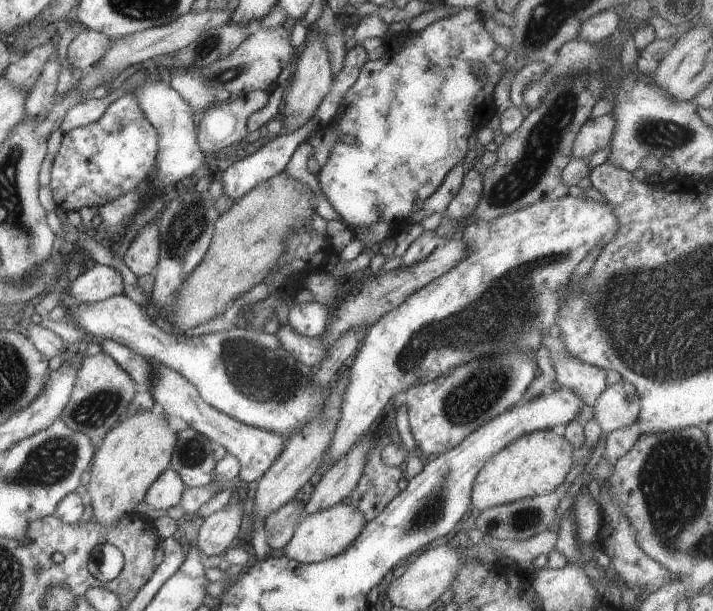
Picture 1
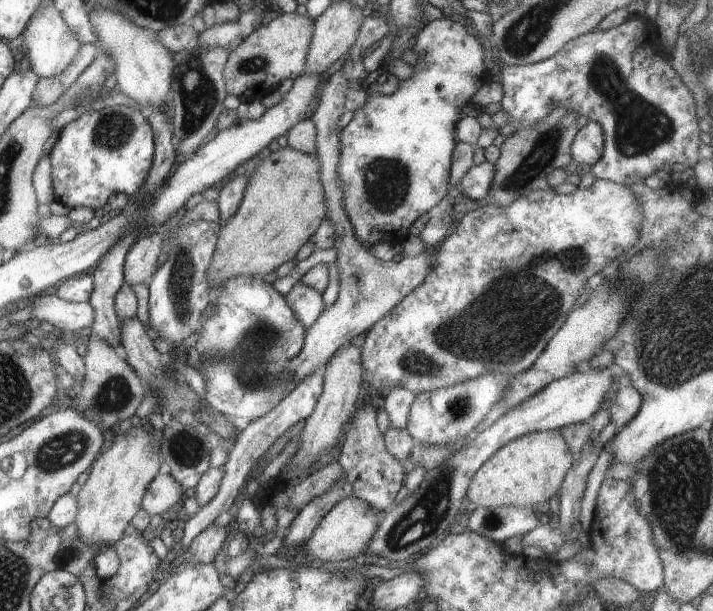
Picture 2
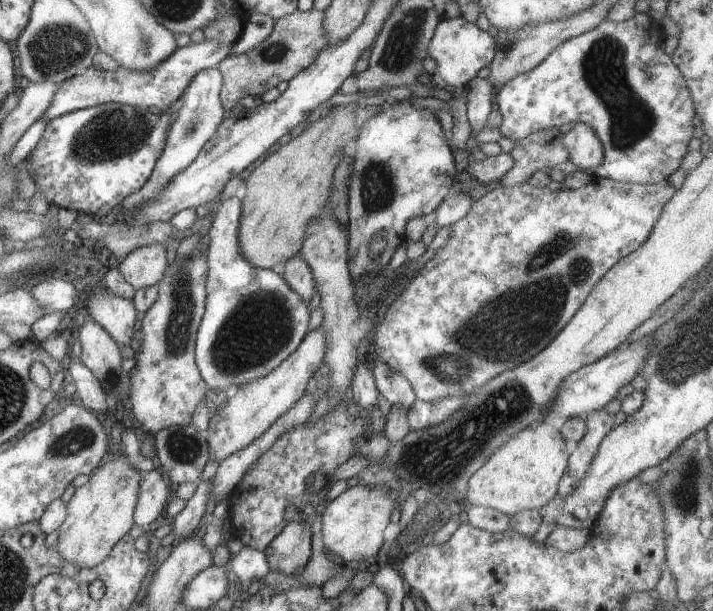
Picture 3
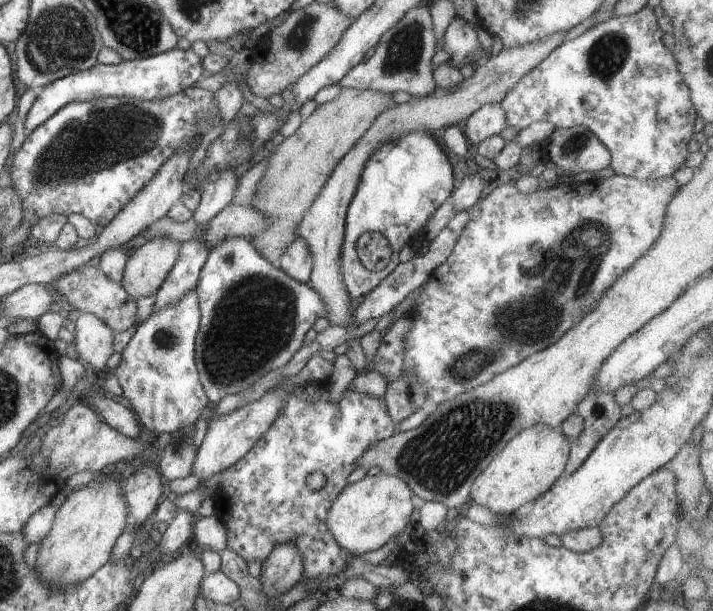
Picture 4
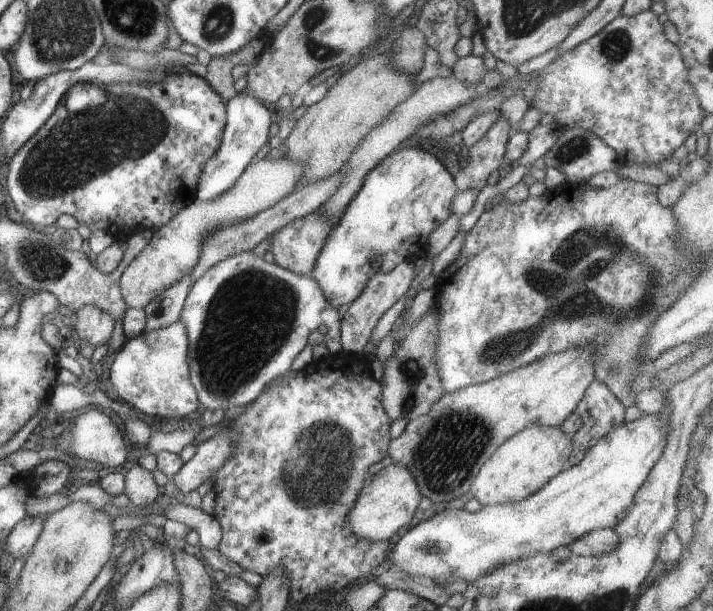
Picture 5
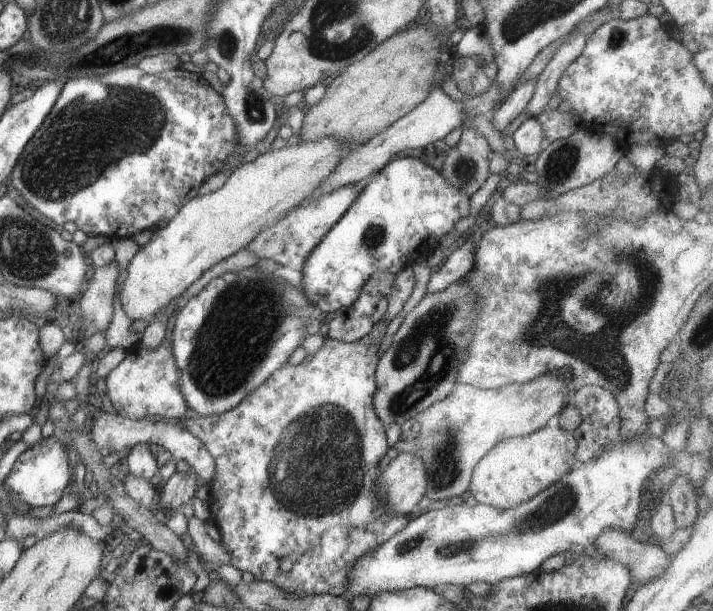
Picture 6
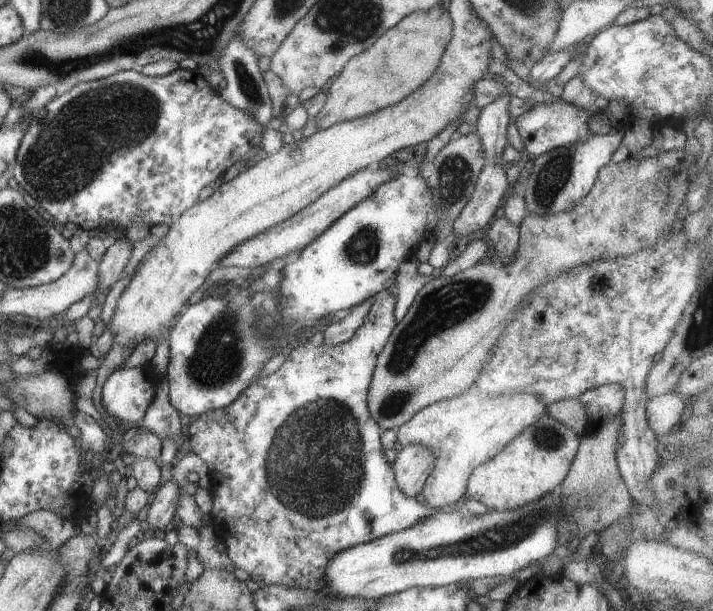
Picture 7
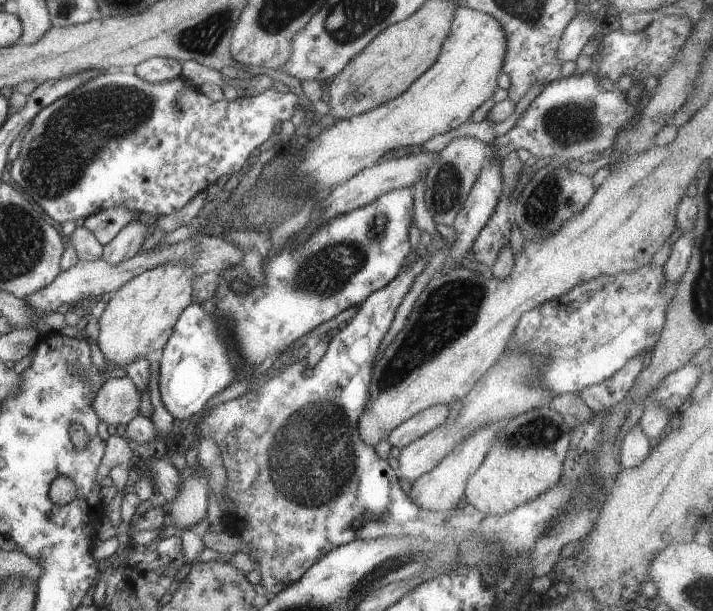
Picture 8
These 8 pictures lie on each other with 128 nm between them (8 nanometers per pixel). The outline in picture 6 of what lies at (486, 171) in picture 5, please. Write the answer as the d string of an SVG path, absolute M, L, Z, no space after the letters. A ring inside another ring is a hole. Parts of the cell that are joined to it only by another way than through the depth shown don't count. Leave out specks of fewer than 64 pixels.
M537 78L524 81L519 87L514 89L514 92L507 98L506 101L500 104L500 108L492 114L492 124L496 130L502 131L518 116L523 108L529 103L529 100L534 96Z

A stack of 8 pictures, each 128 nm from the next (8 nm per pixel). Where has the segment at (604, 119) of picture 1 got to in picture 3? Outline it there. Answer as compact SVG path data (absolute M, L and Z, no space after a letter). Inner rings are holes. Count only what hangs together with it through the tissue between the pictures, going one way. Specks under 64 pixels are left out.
M582 122L563 134L562 144L569 154L568 168L591 174L604 160L603 144L594 130Z

